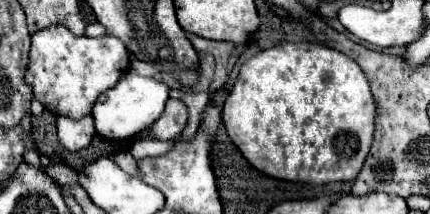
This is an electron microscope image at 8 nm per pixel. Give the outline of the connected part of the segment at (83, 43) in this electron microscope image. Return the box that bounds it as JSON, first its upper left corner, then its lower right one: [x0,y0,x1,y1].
[25,26,129,120]

